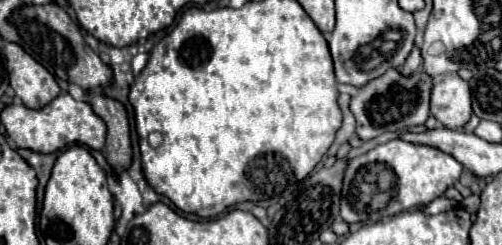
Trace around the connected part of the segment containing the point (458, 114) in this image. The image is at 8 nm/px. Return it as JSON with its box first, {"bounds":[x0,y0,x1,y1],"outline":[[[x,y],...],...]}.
{"bounds":[430,73,472,127],"outline":[[[456,73],[444,75],[444,79],[432,87],[430,111],[444,127],[462,127],[472,115],[468,83]]]}

